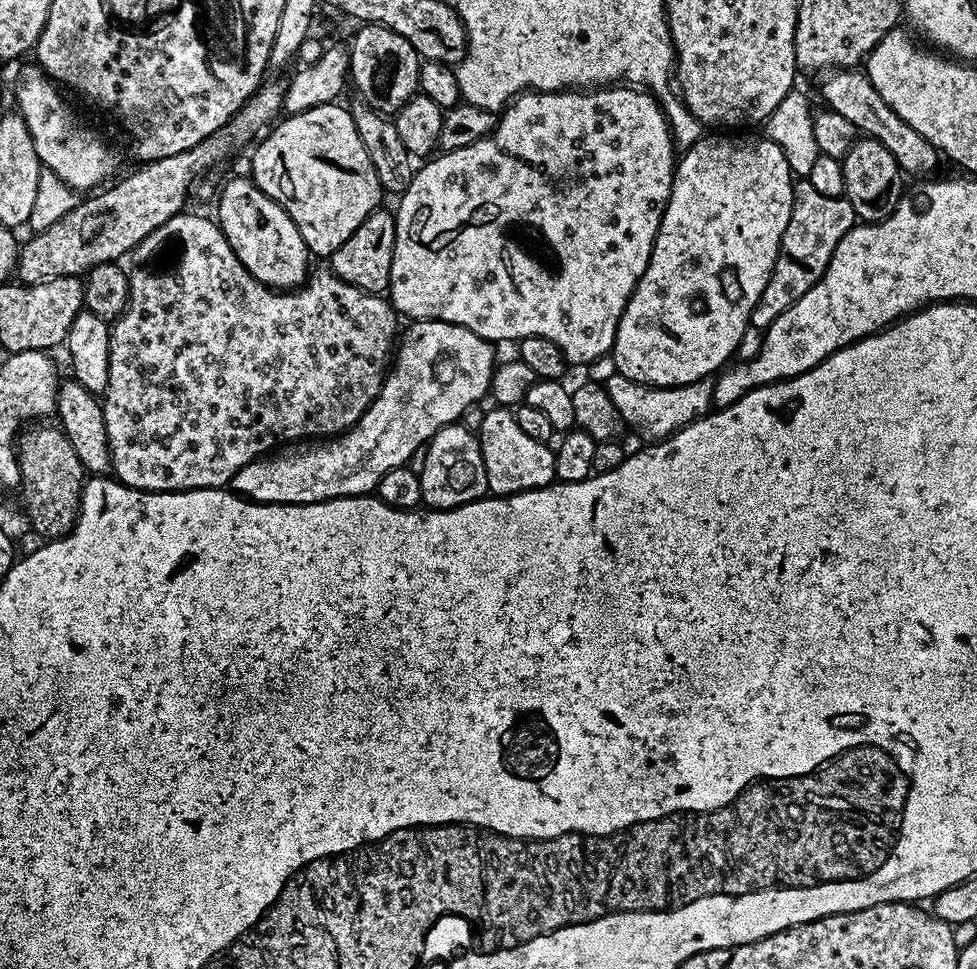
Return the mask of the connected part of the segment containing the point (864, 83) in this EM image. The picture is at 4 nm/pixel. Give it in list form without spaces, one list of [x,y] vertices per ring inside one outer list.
[[[842,68],[829,71],[824,78],[825,80],[820,84],[820,96],[828,103],[825,105],[831,111],[842,114],[842,118],[846,118],[846,122],[850,122],[856,128],[857,133],[882,142],[882,146],[886,146],[886,150],[894,154],[901,173],[909,177],[910,175],[916,176],[919,172],[935,173],[932,171],[939,166],[940,160],[942,161],[941,153],[937,152],[930,142],[926,142],[926,138],[922,138],[922,134],[918,134],[914,126],[906,126],[906,122],[902,122],[902,118],[898,118],[898,114],[894,114],[894,110],[886,106],[882,94],[874,90],[867,71]]]

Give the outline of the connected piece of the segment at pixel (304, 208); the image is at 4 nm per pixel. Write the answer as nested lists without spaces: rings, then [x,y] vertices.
[[[340,102],[285,115],[255,148],[251,180],[271,200],[283,206],[286,214],[290,214],[294,226],[298,226],[298,234],[302,234],[313,257],[331,257],[332,252],[338,250],[338,246],[342,246],[342,242],[346,242],[346,238],[350,238],[350,234],[354,234],[354,230],[358,230],[358,226],[362,226],[365,218],[376,211],[381,203],[382,189],[377,174],[374,174],[370,154],[366,154],[366,146],[362,146],[362,138],[358,138],[351,111],[347,107],[343,108]]]

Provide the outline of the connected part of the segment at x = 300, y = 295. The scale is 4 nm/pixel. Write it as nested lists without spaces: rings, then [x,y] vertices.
[[[181,210],[158,230],[154,230],[134,250],[140,260],[152,260],[164,244],[177,244],[180,253],[168,268],[136,268],[128,276],[130,294],[128,307],[121,316],[111,321],[110,327],[110,378],[102,393],[106,434],[112,455],[111,471],[115,479],[127,488],[143,492],[186,492],[189,488],[224,488],[231,485],[234,474],[242,470],[251,460],[305,438],[331,438],[347,432],[360,421],[362,414],[374,402],[384,385],[384,377],[390,368],[390,357],[394,352],[394,341],[398,336],[396,320],[398,313],[383,295],[364,292],[339,280],[331,270],[313,271],[306,283],[295,290],[273,290],[267,288],[234,254],[224,231],[211,215],[199,216],[196,212]]]

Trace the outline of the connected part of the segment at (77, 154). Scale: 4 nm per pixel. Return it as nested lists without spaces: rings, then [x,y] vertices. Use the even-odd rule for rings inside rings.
[[[38,66],[31,67],[22,69],[20,81],[14,84],[15,107],[25,118],[41,165],[47,171],[58,174],[62,182],[77,190],[92,187],[95,189],[103,185],[109,179],[107,176],[116,168],[115,154],[94,133],[88,132],[87,126],[72,113],[71,106],[60,97],[61,89],[44,75],[43,70]]]

